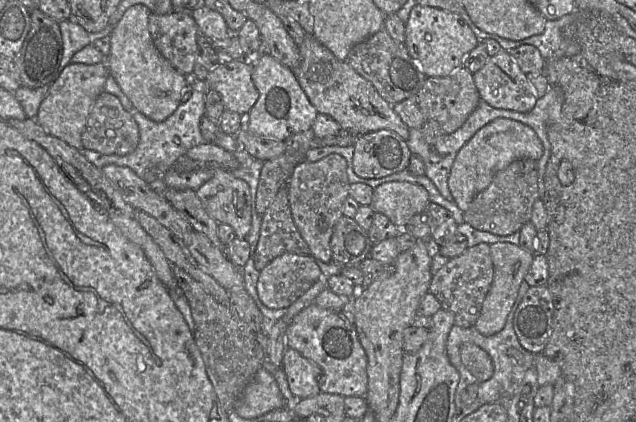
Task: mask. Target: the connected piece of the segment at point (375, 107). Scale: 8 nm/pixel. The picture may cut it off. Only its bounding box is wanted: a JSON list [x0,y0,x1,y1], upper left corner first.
[291,34,409,141]

